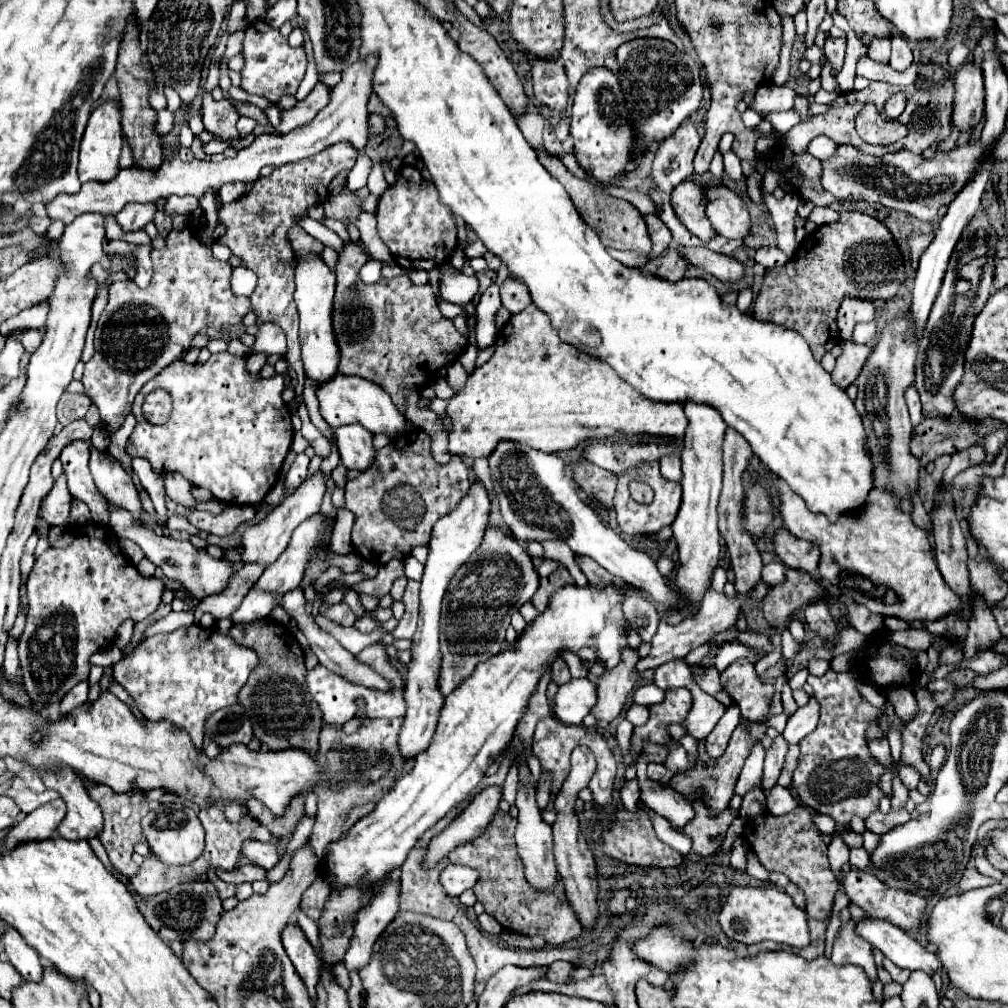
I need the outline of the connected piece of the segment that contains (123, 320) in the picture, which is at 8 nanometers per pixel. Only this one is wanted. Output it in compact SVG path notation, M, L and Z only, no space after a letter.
M184 228L182 232L170 232L166 238L164 250L152 250L154 276L146 288L138 288L134 282L114 282L110 286L108 304L98 320L94 334L94 356L86 362L82 384L86 394L100 410L100 418L108 430L120 428L124 418L130 414L134 396L140 388L154 378L162 368L180 358L188 348L192 338L204 328L220 328L240 324L246 312L250 311L250 299L246 296L236 296L230 290L232 266L228 262L220 262L212 256L210 248L200 244L200 238L194 228Z

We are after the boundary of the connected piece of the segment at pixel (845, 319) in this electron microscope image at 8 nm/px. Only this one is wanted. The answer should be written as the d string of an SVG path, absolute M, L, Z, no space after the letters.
M844 296L842 306L838 310L838 330L844 340L852 338L854 324L874 320L874 302L872 300L856 300L854 296Z

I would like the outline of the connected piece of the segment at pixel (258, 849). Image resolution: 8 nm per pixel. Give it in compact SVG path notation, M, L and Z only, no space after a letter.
M244 840L242 856L262 868L272 868L278 862L276 846L268 844L268 842L260 842L260 840Z

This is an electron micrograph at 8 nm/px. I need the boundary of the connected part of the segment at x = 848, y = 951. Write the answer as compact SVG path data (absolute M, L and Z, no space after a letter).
M852 920L846 922L846 924L842 924L842 928L840 928L838 936L836 936L836 942L834 942L834 950L832 950L832 958L830 960L836 966L856 964L856 966L864 968L864 972L870 978L870 982L876 982L878 980L872 946L854 932Z

